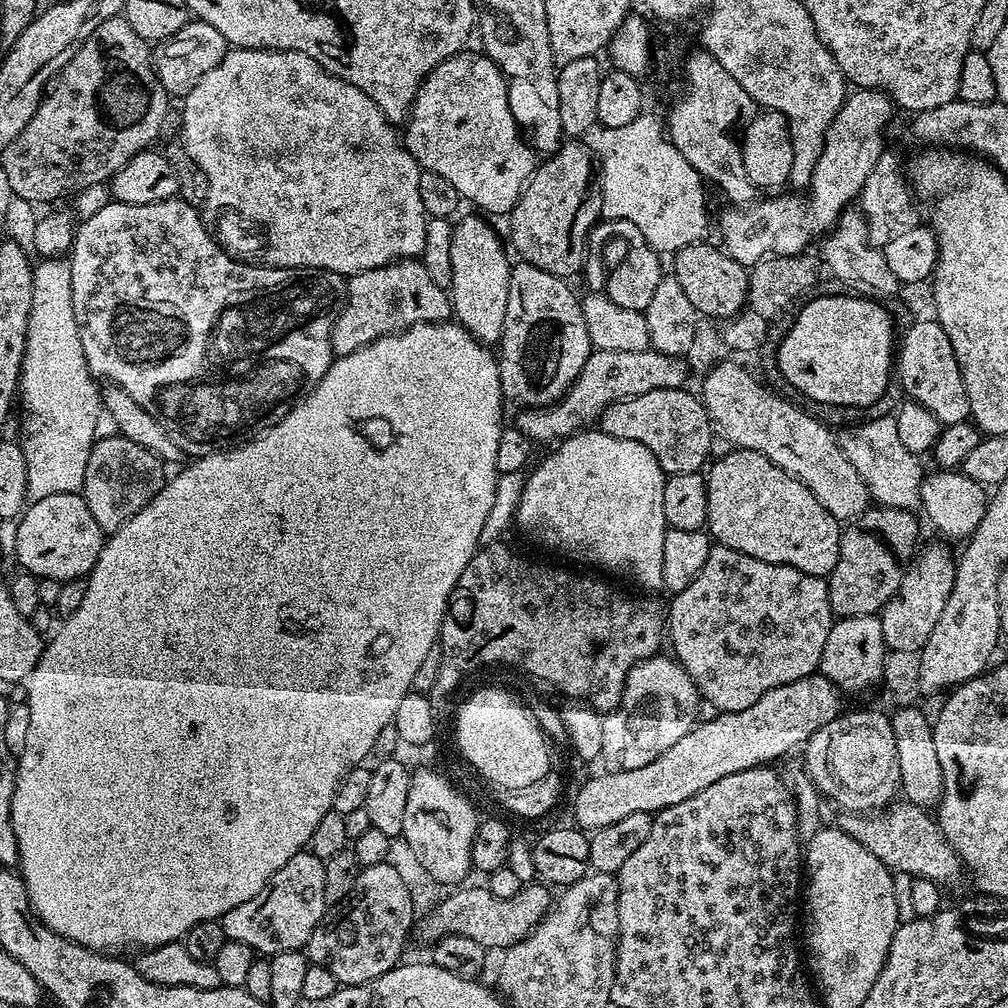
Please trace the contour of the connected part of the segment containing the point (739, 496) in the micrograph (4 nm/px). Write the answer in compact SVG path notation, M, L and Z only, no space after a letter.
M745 448L728 451L732 452L717 455L706 472L706 528L711 539L762 562L794 566L811 576L831 576L840 557L841 521L829 514L806 485L774 466L770 458Z

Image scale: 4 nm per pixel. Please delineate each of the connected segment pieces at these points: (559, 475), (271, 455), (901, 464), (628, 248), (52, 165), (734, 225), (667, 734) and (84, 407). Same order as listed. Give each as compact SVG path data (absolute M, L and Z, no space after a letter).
M581 430L574 436L563 437L556 446L536 469L533 467L527 473L515 527L572 560L605 568L616 576L629 576L638 587L644 588L640 590L663 589L662 538L669 529L662 510L666 474L654 454L638 442L610 438L610 434L599 430Z
M433 322L415 324L402 332L393 332L391 336L379 336L374 342L354 350L350 354L333 359L320 383L311 389L295 406L289 407L284 417L269 432L261 434L249 444L240 444L229 452L212 452L193 464L188 464L176 477L169 479L164 489L154 497L138 514L126 521L117 531L105 539L98 554L98 562L92 567L86 579L86 598L82 598L74 614L63 617L60 629L44 645L38 666L28 675L28 729L24 732L24 753L19 753L16 761L16 789L12 799L12 825L14 838L18 842L18 872L24 877L24 885L37 918L50 930L62 934L62 938L81 944L91 952L105 954L124 954L127 948L147 950L163 944L175 944L183 941L184 935L198 922L219 920L234 906L250 902L258 890L294 858L294 854L305 851L310 842L310 834L318 827L318 822L332 811L332 799L342 782L342 778L354 767L363 765L364 760L373 755L372 747L378 734L392 722L402 698L412 691L414 674L422 666L426 654L437 647L440 638L440 624L448 610L448 598L456 588L462 570L474 558L481 547L482 525L490 515L490 506L494 506L496 489L496 455L500 429L505 423L504 392L500 389L500 366L493 349L476 340L459 322Z
M895 415L876 416L865 424L839 429L838 439L842 454L846 454L846 458L850 458L850 462L853 463L854 470L862 474L869 497L877 505L909 510L921 507L920 487L924 482L926 468L920 465L922 460L919 455L911 453L902 446L902 441L898 438Z
M614 220L611 223L597 223L594 229L594 244L600 248L605 248L604 256L608 260L612 260L616 256L616 251L620 248L620 240L616 236L612 236L612 232L616 236L620 236L620 240L624 244L628 244L624 248L624 253L620 256L620 261L613 266L608 272L608 281L605 282L603 291L618 306L622 306L626 310L634 310L635 312L643 312L645 308L650 306L650 298L654 298L654 290L658 290L658 282L662 275L660 269L661 257L647 242L642 234L625 220Z
M123 15L110 18L86 38L86 42L70 58L70 62L48 85L34 118L26 122L26 130L6 146L2 167L17 201L28 200L39 206L47 200L75 197L86 186L111 181L135 155L155 145L156 135L168 116L170 97L156 73L154 52L149 41L134 34L134 26Z
M856 88L855 91L845 99L844 107L838 110L836 120L828 131L828 138L824 143L824 150L818 162L814 166L812 182L806 189L808 200L804 194L792 194L796 196L780 196L784 194L772 194L769 200L757 199L743 206L729 207L729 212L720 220L720 236L722 247L728 255L734 257L738 263L745 266L753 266L761 260L771 256L790 256L803 253L811 240L819 241L821 237L832 231L840 221L840 215L849 207L848 204L859 197L866 177L870 170L874 170L874 162L886 151L884 144L884 127L888 119L894 113L894 104L888 93L874 88Z
M657 654L635 664L624 683L620 707L602 719L602 750L600 760L609 772L638 770L646 762L654 762L674 742L681 741L698 723L702 697L690 674L671 655Z
M44 258L35 265L32 274L32 285L34 294L32 295L32 305L30 306L30 318L28 319L28 329L26 330L26 350L24 351L24 361L20 371L20 386L18 389L18 408L24 411L24 440L22 447L26 458L26 490L28 491L29 501L38 498L50 498L50 494L70 494L80 492L84 486L86 478L86 462L90 462L90 450L96 443L97 438L94 434L94 425L97 415L102 407L102 392L98 385L97 377L92 375L92 371L86 366L86 358L82 354L82 338L78 338L78 322L74 318L74 298L70 290L70 266L60 258Z

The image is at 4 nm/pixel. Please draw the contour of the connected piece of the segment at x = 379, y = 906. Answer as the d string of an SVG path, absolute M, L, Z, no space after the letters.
M383 863L375 864L363 869L358 891L349 896L347 900L335 905L331 910L325 911L318 922L314 934L310 934L306 945L306 955L313 964L326 966L334 978L338 978L341 986L350 984L369 984L374 978L386 974L391 968L401 963L400 955L408 944L408 935L413 935L414 920L412 924L412 892L404 881L404 872L399 868Z

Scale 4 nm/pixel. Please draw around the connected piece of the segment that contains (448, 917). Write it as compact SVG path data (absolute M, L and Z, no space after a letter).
M540 882L525 883L520 892L514 894L514 898L494 898L494 894L490 894L484 886L464 887L468 886L449 891L452 893L421 924L419 921L418 936L420 932L421 938L428 940L427 942L435 942L443 936L474 938L474 942L478 942L478 946L486 950L507 950L529 936L554 903L554 896L548 893L551 891Z

